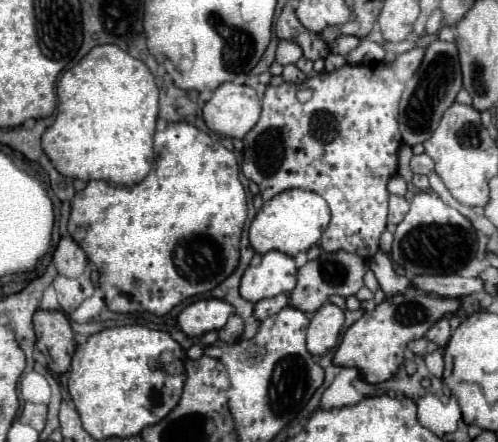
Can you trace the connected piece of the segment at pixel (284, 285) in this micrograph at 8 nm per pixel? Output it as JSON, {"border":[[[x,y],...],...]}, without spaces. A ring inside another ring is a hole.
{"border":[[[268,251],[258,265],[250,265],[240,283],[240,295],[252,303],[280,293],[290,293],[296,285],[296,261],[294,257]]]}

